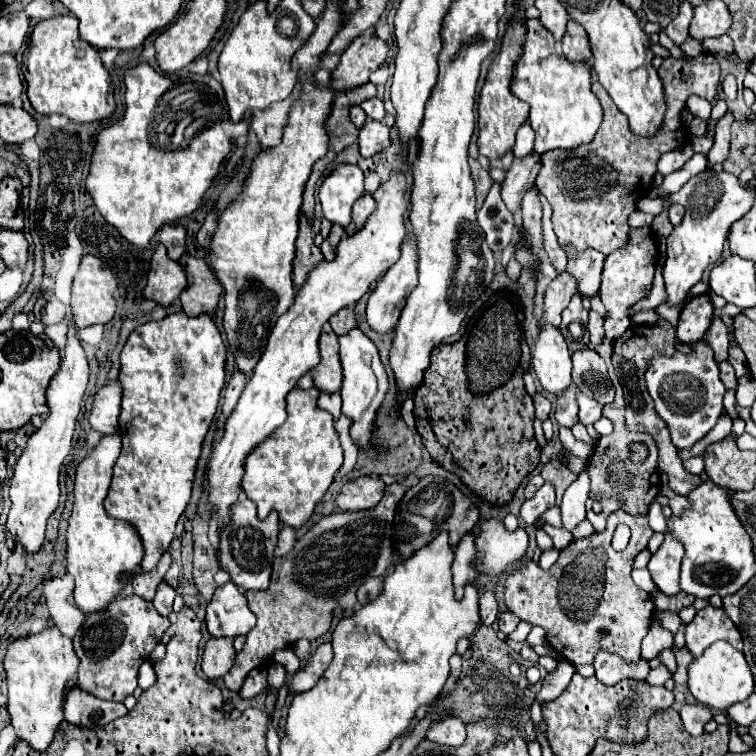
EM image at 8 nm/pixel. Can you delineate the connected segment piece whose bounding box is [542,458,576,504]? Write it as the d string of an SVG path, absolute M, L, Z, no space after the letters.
M552 458L552 460L542 468L542 478L556 488L556 502L560 504L564 490L576 480L576 474L570 472L558 458Z

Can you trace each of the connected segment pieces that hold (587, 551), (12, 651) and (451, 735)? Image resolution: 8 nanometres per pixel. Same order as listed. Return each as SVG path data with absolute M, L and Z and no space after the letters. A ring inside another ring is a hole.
M623 510L613 512L608 516L606 530L596 532L590 538L572 540L564 550L560 550L560 558L554 562L550 570L542 570L534 560L526 560L520 568L512 570L504 582L504 604L516 614L520 620L530 622L532 626L542 626L546 630L548 644L564 656L574 666L592 664L598 652L612 652L624 658L626 662L638 662L640 658L640 642L648 634L654 616L654 602L648 592L640 590L632 580L632 564L634 558L648 546L654 530L648 524L648 516L632 516ZM618 523L632 528L632 538L624 552L616 552L610 546L612 534Z
M44 628L38 634L28 634L8 646L6 658L8 680L8 712L20 740L26 740L34 750L44 750L64 720L66 692L76 684L78 656L72 648L72 638L66 638L58 628Z
M446 716L428 728L426 740L442 746L462 746L466 740L466 724L458 716Z

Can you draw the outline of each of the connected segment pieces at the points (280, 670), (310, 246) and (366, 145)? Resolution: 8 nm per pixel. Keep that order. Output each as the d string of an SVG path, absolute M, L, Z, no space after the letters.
M273 662L268 667L268 688L276 689L278 692L279 689L283 686L285 680L285 669L284 667L277 662Z
M300 216L300 230L298 230L298 240L296 240L296 258L294 258L294 284L300 288L308 274L322 262L322 252L314 244L314 232L312 226L304 216Z
M368 120L364 124L364 128L360 128L358 144L360 144L360 154L364 158L386 150L390 146L390 130L388 130L388 126L382 124L382 122Z

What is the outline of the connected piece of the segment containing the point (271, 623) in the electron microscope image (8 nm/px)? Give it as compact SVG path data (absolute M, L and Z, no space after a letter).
M390 484L384 492L384 498L380 504L366 512L334 512L330 516L324 516L318 524L314 524L300 540L296 540L294 548L280 558L274 558L274 570L272 570L272 582L262 592L246 592L248 608L256 614L258 624L248 632L244 650L236 656L234 666L223 677L225 686L232 692L238 693L240 686L244 684L250 670L258 668L266 660L272 658L274 650L292 646L300 638L320 638L328 632L332 624L332 610L336 606L342 606L346 610L352 610L356 606L356 590L358 586L372 578L372 576L384 576L388 564L392 564L394 548L390 544L390 532L392 532L392 520L394 520L394 508L398 500L408 490L406 484Z

